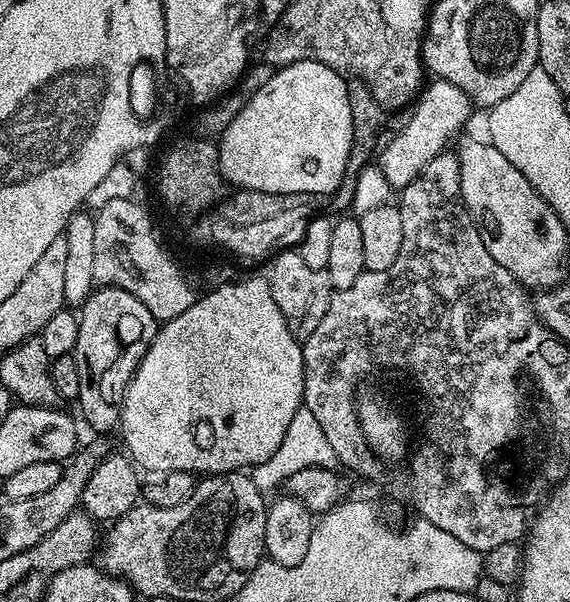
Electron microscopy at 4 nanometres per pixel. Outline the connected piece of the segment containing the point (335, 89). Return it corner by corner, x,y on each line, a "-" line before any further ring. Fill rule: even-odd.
291,61
280,66
247,105
228,118
229,126
219,134
217,159
222,178
238,185
238,190
254,193
334,193
344,177
353,142
347,89
342,74
318,61

